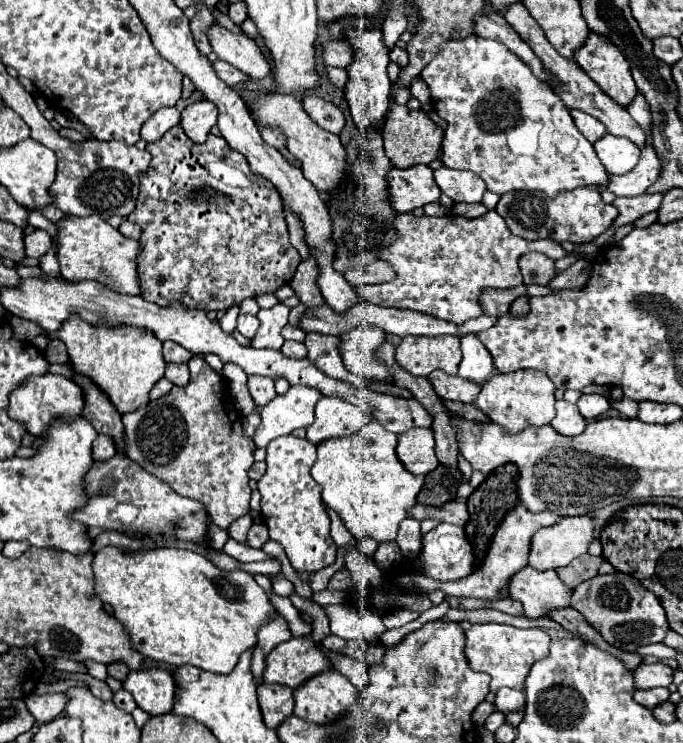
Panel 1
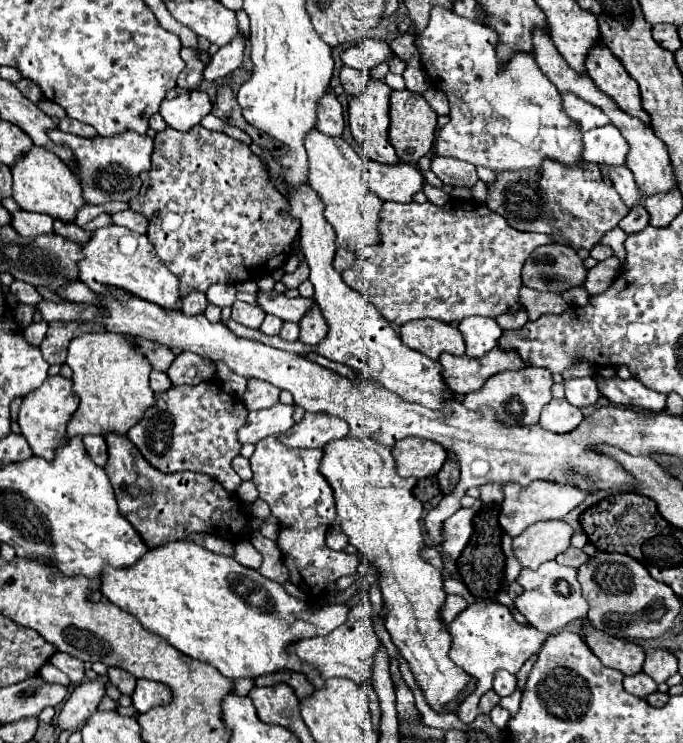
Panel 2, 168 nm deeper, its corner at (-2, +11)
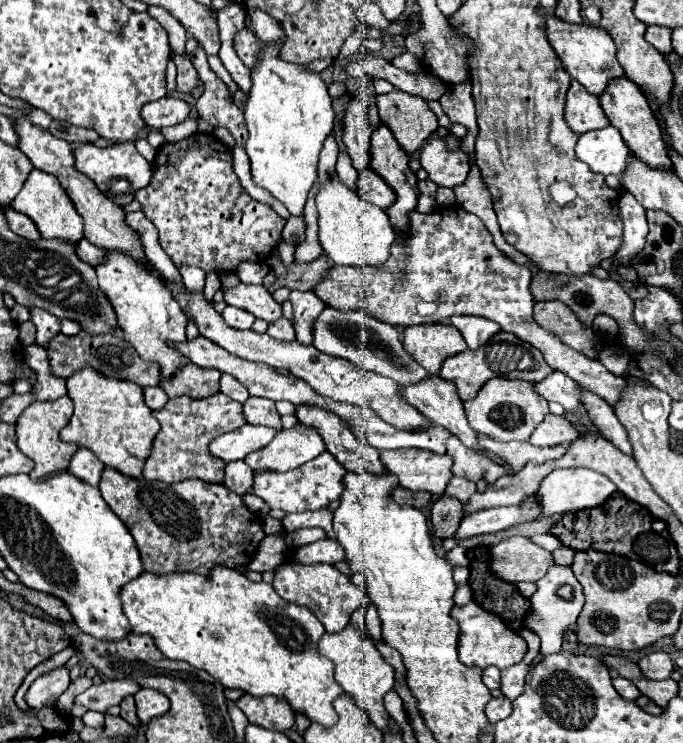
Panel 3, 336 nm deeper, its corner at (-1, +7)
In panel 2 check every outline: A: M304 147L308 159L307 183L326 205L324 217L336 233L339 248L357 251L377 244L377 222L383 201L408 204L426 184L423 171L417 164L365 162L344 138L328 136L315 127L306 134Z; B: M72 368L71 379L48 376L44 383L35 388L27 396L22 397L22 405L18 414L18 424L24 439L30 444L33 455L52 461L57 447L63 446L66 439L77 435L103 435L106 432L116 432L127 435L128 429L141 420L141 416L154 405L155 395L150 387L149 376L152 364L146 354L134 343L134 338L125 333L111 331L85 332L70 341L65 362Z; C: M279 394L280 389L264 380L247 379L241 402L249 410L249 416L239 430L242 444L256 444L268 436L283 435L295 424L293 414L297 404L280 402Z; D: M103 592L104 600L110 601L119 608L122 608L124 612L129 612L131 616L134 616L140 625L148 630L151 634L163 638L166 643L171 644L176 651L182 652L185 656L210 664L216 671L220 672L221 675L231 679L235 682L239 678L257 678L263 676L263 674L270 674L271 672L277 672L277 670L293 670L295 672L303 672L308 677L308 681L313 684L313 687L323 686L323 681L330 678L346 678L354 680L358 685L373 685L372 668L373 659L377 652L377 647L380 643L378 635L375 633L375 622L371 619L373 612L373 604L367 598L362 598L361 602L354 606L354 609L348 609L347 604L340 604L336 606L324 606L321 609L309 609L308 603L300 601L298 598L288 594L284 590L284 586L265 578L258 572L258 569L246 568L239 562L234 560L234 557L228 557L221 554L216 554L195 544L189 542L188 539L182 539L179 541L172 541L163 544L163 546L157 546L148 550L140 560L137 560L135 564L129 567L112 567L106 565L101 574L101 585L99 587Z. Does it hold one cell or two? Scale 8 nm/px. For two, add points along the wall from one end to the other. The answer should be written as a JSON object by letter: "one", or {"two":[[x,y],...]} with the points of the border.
{"A":{"two":[[366,162],[364,180],[367,187],[382,201]]},"B":{"two":[[71,378],[72,390],[77,396],[78,405],[67,422],[64,434],[66,438]]},"C":{"two":[[278,401],[267,407],[249,411]]},"D":{"two":[[349,609],[345,620],[328,633],[301,637],[286,649],[311,665],[322,681]]}}

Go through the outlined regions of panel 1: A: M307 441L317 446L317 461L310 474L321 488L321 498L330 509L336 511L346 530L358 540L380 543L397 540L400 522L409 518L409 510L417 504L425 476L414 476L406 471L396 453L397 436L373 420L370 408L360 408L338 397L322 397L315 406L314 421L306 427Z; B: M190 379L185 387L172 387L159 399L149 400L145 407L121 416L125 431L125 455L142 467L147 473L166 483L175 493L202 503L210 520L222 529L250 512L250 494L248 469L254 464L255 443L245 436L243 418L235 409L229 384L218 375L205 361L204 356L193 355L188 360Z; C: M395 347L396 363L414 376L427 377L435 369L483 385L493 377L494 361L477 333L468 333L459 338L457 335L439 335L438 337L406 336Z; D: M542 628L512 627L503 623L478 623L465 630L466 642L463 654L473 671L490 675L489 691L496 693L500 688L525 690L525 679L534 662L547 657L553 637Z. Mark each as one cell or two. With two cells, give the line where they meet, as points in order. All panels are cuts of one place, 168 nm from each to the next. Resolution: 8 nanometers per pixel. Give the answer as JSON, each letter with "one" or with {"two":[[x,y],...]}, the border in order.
{"A":{"two":[[373,420],[353,434],[323,440],[316,445]]},"B":"one","C":{"two":[[460,338],[461,358],[458,363],[457,373]]},"D":"one"}

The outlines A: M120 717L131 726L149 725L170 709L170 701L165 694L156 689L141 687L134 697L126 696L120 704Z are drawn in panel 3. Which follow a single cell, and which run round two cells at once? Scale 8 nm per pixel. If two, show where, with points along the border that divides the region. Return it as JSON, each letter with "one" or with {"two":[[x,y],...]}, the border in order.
{"A":{"two":[[134,697],[136,715],[141,723]]}}

